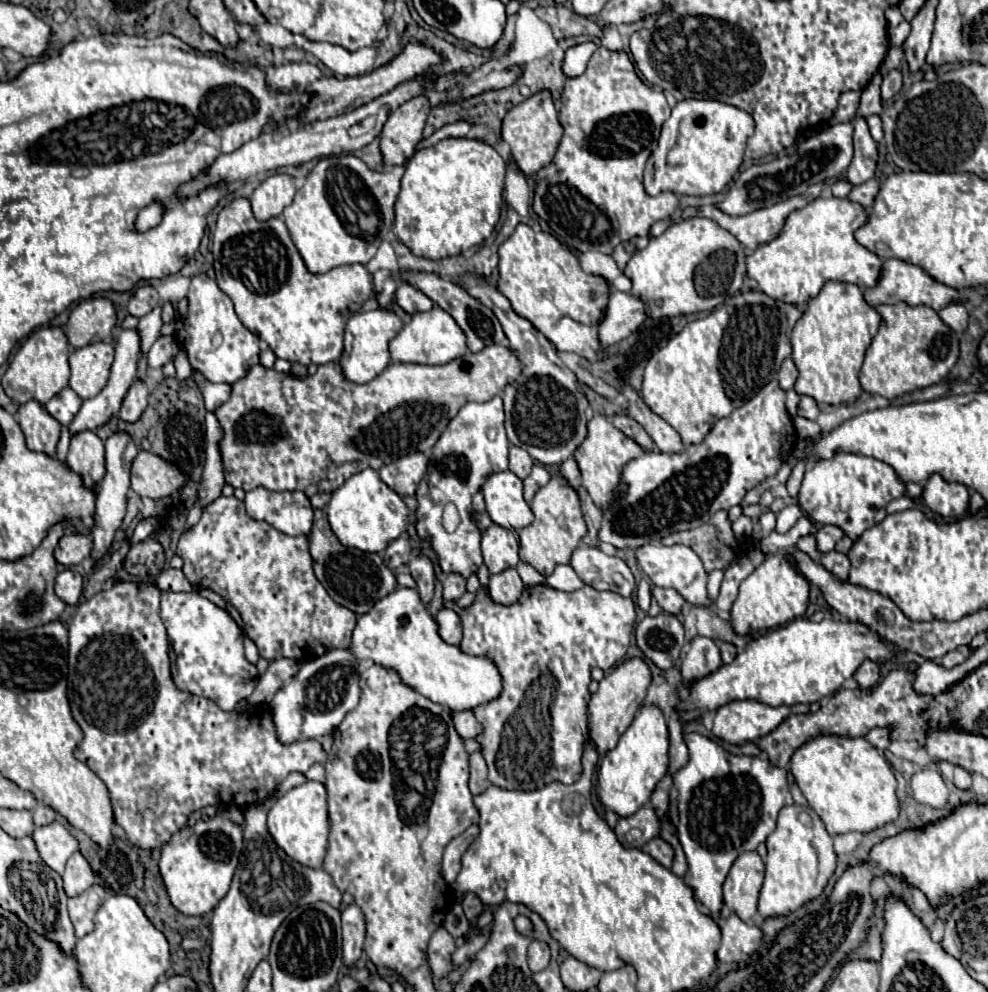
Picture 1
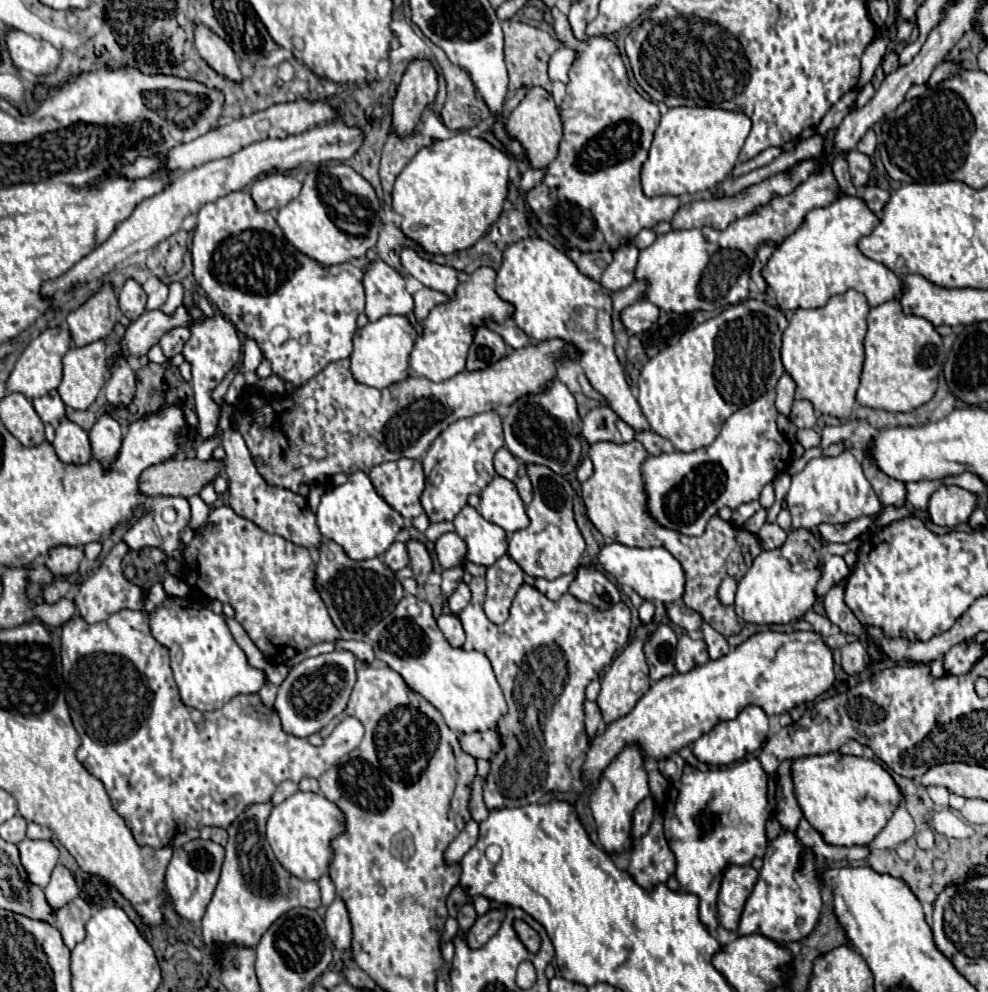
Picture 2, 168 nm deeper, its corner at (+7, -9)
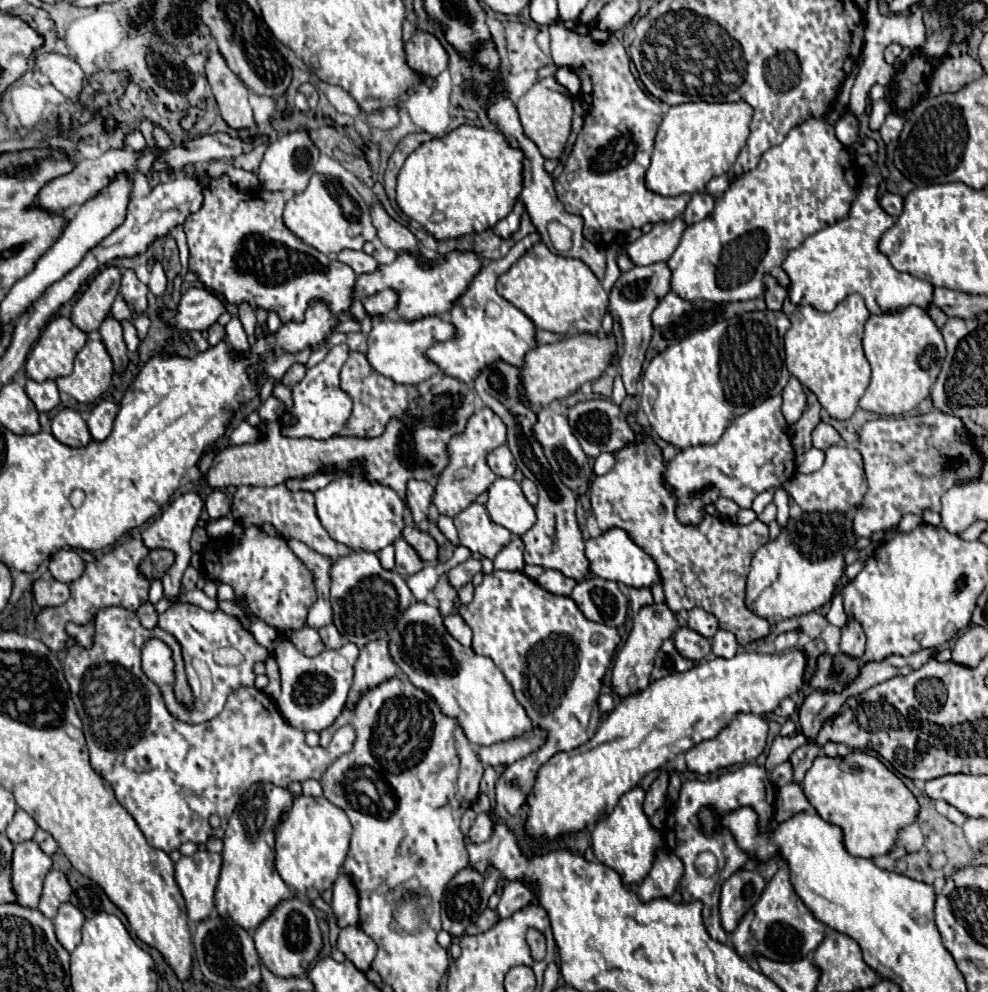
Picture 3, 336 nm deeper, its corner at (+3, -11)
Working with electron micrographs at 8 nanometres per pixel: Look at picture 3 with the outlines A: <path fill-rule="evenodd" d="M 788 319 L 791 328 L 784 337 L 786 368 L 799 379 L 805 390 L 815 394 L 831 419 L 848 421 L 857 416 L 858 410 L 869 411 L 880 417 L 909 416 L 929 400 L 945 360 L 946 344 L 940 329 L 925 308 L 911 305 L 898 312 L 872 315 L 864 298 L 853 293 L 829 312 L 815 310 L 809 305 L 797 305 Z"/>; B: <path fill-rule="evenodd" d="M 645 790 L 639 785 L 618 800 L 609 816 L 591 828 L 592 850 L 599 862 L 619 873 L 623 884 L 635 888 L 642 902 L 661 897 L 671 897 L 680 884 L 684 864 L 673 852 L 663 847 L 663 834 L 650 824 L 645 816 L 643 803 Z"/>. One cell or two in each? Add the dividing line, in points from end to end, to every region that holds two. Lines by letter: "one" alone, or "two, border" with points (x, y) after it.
A: two, border (872, 315), (863, 327), (863, 353), (868, 361), (870, 377), (858, 400), (859, 409)
B: two, border (663, 847), (660, 847), (654, 853), (650, 868), (634, 886)

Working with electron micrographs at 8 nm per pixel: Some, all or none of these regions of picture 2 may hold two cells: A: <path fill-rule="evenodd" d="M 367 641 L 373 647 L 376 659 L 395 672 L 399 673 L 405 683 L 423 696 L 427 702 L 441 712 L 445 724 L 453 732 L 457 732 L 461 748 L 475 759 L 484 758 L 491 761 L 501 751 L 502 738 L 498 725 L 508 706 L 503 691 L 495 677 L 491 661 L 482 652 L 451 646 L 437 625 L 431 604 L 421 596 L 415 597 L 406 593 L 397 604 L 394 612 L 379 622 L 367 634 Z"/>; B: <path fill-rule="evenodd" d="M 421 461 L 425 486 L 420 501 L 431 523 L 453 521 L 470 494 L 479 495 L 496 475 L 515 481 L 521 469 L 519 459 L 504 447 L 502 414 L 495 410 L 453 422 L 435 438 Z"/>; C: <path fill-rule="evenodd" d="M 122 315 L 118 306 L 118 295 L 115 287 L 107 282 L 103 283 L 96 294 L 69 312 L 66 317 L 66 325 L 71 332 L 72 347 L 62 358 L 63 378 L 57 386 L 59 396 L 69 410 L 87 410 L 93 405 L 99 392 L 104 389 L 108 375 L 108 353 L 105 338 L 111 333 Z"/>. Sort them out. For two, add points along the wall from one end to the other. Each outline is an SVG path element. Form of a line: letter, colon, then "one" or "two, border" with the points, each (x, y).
A: two, border (497, 729), (477, 731), (457, 733)
B: two, border (503, 447), (492, 458), (492, 465), (496, 474)
C: two, border (104, 340), (97, 339), (85, 345), (73, 344)

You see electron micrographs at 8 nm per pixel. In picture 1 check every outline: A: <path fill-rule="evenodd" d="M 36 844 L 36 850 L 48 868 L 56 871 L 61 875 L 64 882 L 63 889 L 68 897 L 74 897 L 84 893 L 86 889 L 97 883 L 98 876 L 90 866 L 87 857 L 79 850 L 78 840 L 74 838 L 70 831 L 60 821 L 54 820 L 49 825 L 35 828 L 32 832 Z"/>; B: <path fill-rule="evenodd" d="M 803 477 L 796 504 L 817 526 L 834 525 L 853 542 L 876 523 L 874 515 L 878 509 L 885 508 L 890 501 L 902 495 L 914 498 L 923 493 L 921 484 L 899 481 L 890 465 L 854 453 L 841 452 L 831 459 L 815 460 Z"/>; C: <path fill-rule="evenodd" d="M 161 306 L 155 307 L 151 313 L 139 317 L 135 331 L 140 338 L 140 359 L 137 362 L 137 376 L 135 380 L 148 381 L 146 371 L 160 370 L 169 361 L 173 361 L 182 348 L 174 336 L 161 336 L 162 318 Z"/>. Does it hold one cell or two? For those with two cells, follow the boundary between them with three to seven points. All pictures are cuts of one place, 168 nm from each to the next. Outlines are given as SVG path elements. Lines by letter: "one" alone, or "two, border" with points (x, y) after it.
A: two, border (78, 850), (67, 859), (61, 876)
B: one
C: two, border (161, 336), (147, 352), (147, 364), (151, 369)

